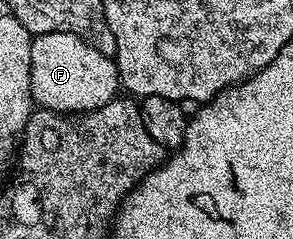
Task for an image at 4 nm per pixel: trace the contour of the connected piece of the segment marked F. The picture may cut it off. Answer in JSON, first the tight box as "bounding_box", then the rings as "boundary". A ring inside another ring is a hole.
{"bounding_box":[30,33,119,113],"boundary":[[[72,33],[33,36],[30,97],[41,110],[77,113],[108,105],[119,94],[117,62]]]}

